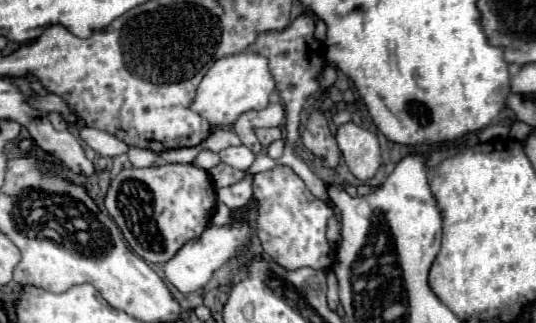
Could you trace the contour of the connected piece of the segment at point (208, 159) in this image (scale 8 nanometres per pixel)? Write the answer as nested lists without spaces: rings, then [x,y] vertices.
[[[203,149],[203,151],[199,151],[199,155],[195,157],[193,165],[201,167],[201,169],[209,169],[209,167],[213,167],[217,161],[219,161],[219,155],[217,155],[217,153],[211,153],[209,149]]]

